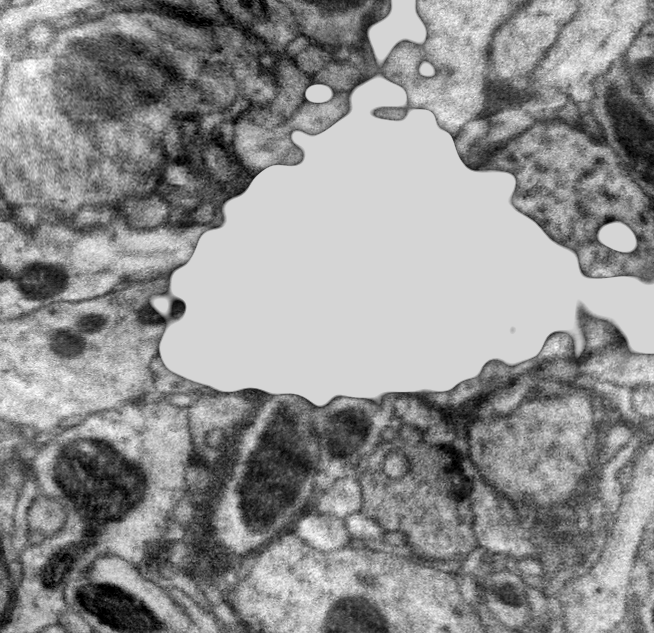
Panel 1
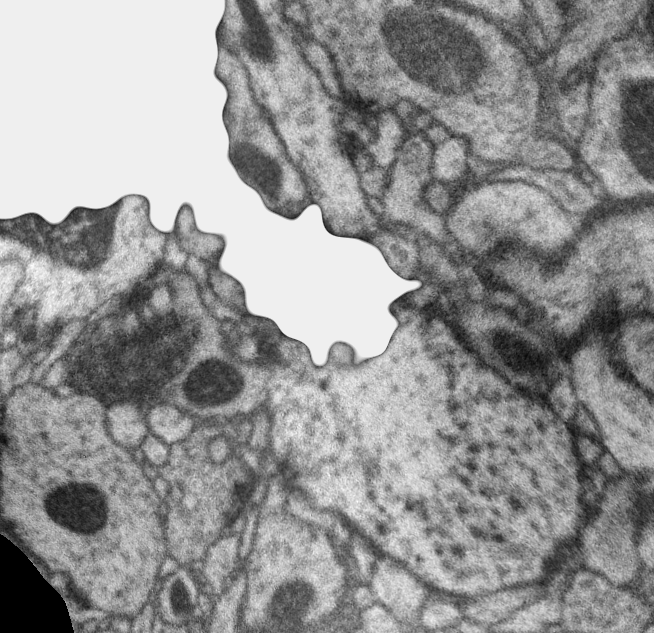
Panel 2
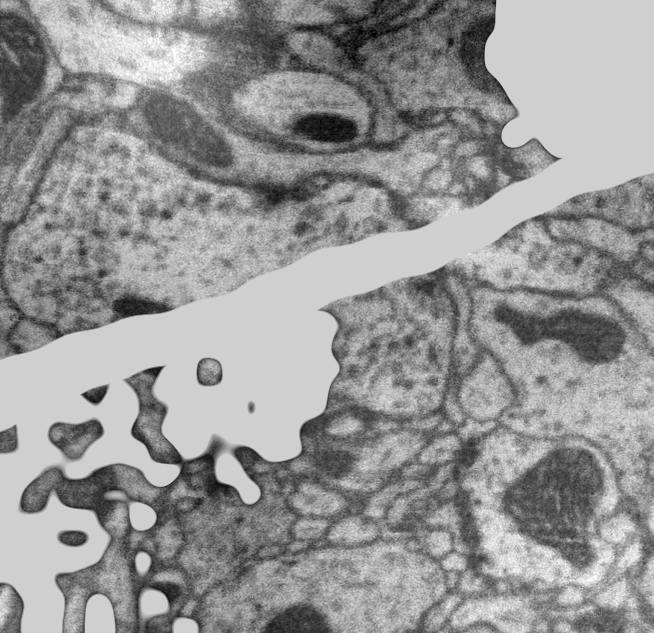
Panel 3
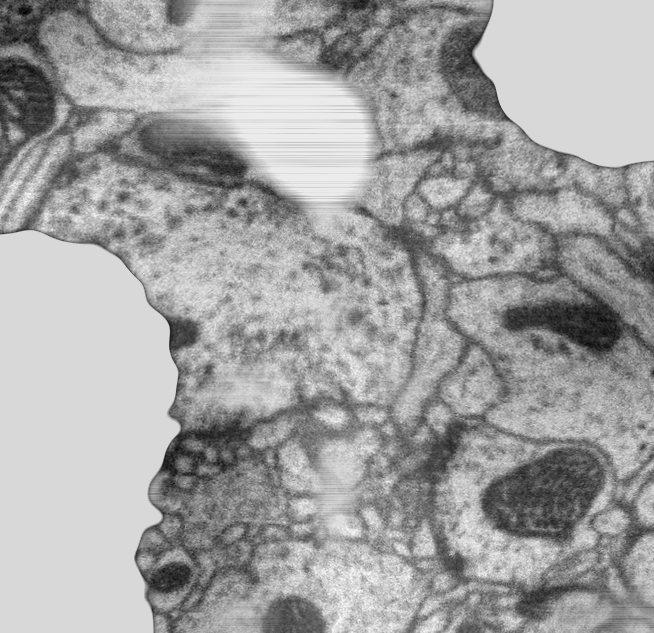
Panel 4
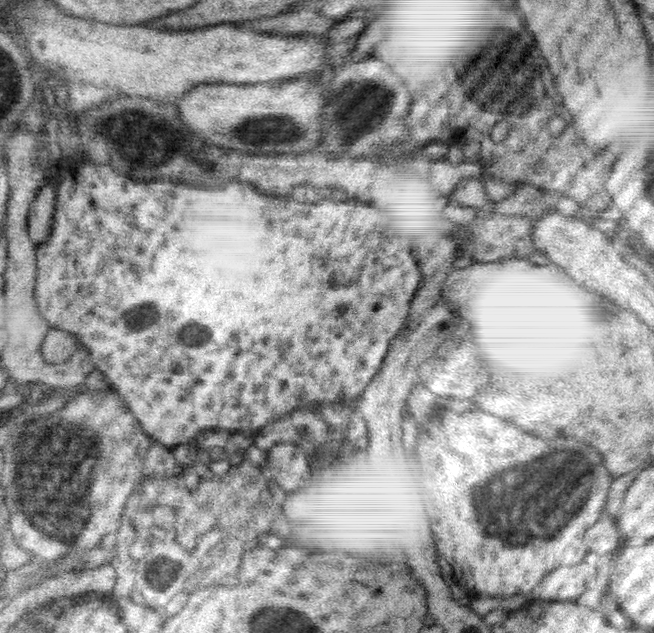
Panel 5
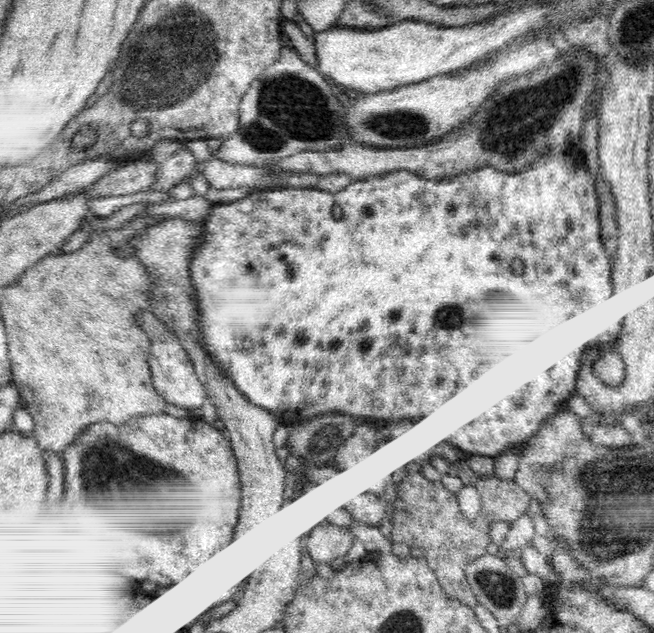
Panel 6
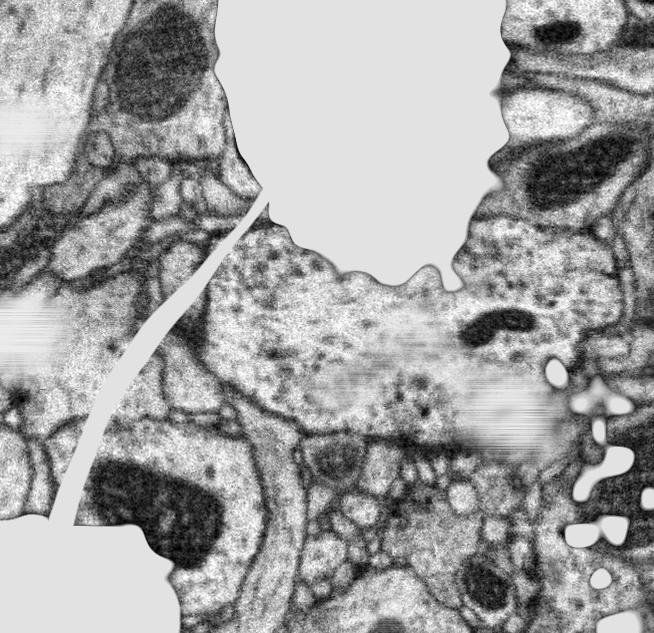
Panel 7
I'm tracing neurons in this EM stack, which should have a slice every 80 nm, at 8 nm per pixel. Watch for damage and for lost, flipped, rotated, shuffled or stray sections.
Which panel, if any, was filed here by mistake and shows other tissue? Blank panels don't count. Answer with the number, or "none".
none

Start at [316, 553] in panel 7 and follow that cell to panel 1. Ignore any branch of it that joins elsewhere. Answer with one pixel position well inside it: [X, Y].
[329, 535]

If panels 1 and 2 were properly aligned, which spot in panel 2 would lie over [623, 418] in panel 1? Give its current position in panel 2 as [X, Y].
[350, 613]

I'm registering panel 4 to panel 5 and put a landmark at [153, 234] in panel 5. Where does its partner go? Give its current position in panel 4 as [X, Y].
[158, 223]

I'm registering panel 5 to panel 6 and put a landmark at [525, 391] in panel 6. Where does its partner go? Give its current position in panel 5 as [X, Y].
[136, 369]

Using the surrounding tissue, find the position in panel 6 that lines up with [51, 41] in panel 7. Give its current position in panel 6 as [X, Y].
[71, 34]

